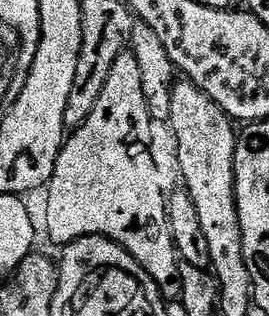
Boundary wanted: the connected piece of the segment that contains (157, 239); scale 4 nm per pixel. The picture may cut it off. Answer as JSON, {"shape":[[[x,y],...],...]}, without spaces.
{"shape":[[[126,51],[114,59],[114,67],[110,67],[110,79],[106,79],[106,87],[102,87],[102,95],[94,111],[90,111],[82,127],[65,140],[60,150],[50,182],[50,241],[57,247],[63,247],[79,237],[108,237],[151,275],[161,294],[168,295],[171,289],[173,292],[174,282],[180,276],[181,259],[177,254],[175,239],[172,238],[166,190],[160,182],[156,161],[152,158],[152,128],[154,122],[146,107],[146,95],[142,95],[138,59],[134,59],[131,51]]]}

